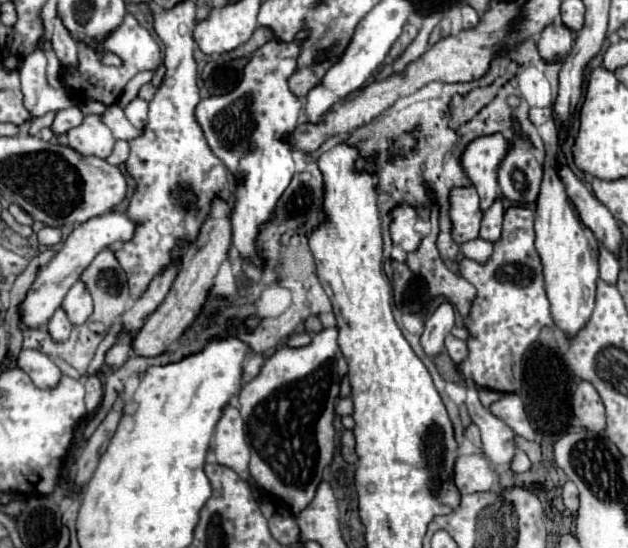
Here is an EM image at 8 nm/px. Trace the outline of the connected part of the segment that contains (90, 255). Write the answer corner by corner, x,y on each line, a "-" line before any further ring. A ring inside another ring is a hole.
111,210
111,212
103,214
103,216
95,216
95,218
87,220
87,222
83,222
81,226
77,226
77,228
69,234
69,238
65,240
65,244
61,246
61,250
51,258
51,262
39,270
39,274
37,274
31,290
27,292
27,298
25,298
23,306
21,306
23,324
29,326
29,328
37,328
37,326
41,326
41,324
47,324
49,318
53,316
53,312
61,306
63,296
65,296
65,294
69,292
69,288
81,278
83,270
91,264
91,260
93,260
99,252
111,248
113,244
123,244
123,242
131,240
139,224
141,224
141,222
131,220
129,216

